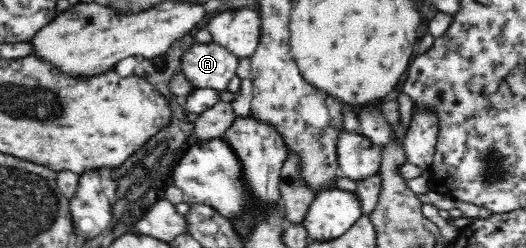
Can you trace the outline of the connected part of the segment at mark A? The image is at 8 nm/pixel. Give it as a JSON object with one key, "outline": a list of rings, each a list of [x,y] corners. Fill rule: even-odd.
{"outline":[[[196,43],[182,56],[181,71],[194,89],[226,91],[237,75],[240,58],[217,43]]]}

